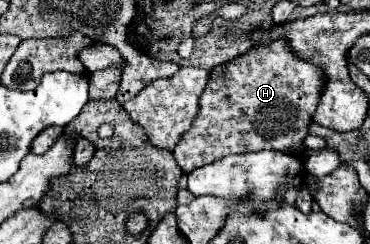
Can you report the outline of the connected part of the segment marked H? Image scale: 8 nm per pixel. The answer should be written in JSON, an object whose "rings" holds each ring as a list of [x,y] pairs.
{"rings":[[[285,40],[253,48],[237,60],[219,64],[201,94],[199,112],[173,148],[179,168],[189,174],[195,168],[221,160],[229,154],[277,150],[303,154],[303,138],[321,98],[325,76],[321,68],[295,56]]]}

